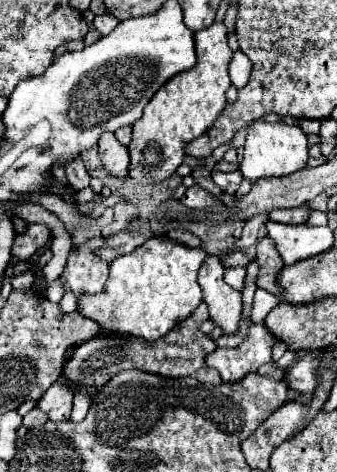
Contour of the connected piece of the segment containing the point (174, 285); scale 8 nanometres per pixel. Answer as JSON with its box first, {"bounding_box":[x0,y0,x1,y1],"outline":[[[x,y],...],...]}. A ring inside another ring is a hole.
{"bounding_box":[78,237,206,341],"outline":[[[154,237],[128,255],[110,263],[110,277],[96,295],[78,299],[78,313],[96,321],[106,333],[128,333],[154,341],[184,321],[202,301],[198,269],[206,259],[204,249],[188,249],[166,237]]]}

